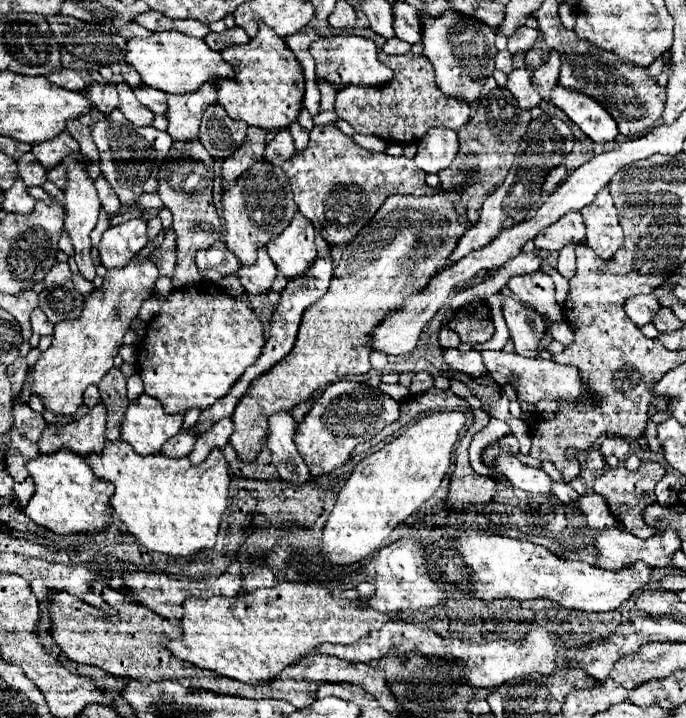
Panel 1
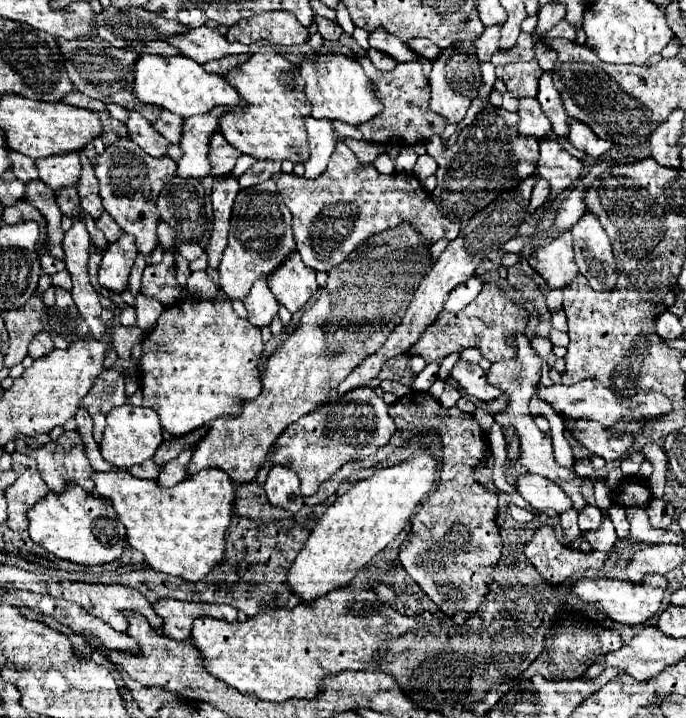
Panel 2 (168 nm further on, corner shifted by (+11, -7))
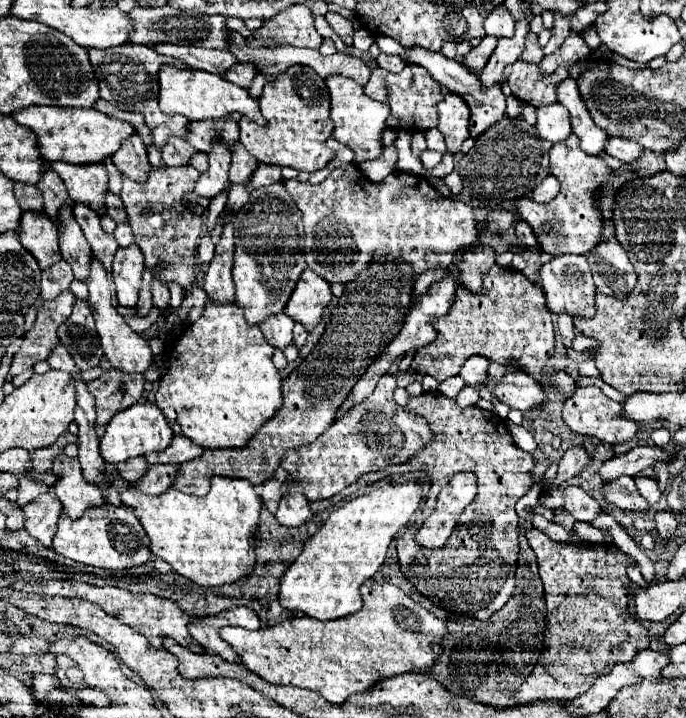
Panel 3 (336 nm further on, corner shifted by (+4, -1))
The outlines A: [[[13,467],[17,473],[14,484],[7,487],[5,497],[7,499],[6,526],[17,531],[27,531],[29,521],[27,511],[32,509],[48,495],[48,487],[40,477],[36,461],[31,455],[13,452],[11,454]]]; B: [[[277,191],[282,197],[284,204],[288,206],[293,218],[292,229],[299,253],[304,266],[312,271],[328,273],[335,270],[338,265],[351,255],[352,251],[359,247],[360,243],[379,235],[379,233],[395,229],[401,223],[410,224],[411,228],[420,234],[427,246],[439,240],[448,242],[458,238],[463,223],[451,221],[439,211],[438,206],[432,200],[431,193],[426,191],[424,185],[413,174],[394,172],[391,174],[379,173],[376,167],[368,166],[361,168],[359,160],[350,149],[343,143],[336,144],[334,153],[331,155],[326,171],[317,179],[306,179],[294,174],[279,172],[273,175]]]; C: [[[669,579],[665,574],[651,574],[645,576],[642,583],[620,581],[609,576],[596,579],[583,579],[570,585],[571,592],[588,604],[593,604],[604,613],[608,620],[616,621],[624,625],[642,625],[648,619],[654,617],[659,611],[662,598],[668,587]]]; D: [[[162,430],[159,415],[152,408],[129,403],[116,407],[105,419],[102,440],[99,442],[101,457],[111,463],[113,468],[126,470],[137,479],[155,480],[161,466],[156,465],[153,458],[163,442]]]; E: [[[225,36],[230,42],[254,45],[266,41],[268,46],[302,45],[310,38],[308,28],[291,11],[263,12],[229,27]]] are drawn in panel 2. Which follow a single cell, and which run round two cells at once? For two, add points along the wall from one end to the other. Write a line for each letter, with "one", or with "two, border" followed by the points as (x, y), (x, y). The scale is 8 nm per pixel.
A: one
B: one
C: one
D: two, border (152, 460), (147, 459), (124, 469)
E: one

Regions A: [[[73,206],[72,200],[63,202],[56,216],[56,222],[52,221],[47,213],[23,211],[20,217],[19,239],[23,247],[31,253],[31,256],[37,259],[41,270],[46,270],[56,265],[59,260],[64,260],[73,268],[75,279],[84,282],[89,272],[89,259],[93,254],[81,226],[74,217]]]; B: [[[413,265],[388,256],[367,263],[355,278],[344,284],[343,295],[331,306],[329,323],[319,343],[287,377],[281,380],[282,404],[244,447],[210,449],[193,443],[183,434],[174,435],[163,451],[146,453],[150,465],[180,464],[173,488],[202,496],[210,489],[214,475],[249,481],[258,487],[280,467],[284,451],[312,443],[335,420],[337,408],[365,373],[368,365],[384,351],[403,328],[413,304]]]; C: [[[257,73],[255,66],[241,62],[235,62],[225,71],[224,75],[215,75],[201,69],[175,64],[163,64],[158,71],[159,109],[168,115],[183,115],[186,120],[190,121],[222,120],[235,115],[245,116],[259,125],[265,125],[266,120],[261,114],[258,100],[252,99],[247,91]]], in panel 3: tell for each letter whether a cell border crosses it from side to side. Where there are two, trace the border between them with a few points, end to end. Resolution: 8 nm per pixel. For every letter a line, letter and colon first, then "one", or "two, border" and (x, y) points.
A: two, border (56, 222), (57, 244), (59, 255), (62, 259)
B: two, border (205, 448), (198, 457), (191, 458), (180, 464)
C: two, border (221, 75), (234, 84), (247, 89)

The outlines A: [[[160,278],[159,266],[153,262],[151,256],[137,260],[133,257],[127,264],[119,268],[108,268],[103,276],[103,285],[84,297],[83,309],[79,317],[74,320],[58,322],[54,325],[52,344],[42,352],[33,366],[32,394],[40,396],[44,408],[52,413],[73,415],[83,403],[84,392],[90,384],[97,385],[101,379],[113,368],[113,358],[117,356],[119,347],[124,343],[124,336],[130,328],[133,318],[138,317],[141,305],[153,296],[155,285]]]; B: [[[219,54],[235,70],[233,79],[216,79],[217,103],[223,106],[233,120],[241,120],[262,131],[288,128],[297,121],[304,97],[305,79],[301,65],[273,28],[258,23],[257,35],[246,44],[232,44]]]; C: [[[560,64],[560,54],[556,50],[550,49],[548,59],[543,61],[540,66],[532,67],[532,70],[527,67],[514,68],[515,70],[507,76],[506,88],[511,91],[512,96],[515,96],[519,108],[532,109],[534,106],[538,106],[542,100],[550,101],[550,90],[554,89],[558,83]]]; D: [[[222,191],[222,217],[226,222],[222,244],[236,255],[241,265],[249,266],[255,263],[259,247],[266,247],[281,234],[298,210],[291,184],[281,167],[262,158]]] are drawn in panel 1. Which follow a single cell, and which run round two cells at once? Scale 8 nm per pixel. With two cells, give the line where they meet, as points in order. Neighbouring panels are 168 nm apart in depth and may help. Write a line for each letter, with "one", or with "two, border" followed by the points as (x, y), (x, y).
A: one
B: one
C: two, border (532, 70), (531, 82), (542, 99)
D: one

